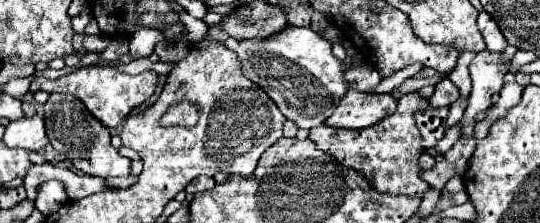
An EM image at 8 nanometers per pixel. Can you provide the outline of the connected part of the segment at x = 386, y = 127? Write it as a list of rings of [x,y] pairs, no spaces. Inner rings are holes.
[[[416,92],[404,94],[398,102],[398,108],[396,108],[398,112],[388,116],[388,120],[374,124],[372,128],[344,130],[344,128],[332,128],[332,126],[320,124],[310,130],[308,138],[316,144],[318,150],[324,150],[346,168],[352,168],[364,174],[372,182],[374,190],[382,194],[406,194],[412,198],[422,198],[424,192],[430,188],[430,184],[420,178],[418,158],[424,152],[424,148],[422,148],[422,136],[418,132],[414,114],[426,108],[428,108],[426,98],[418,96]]]

